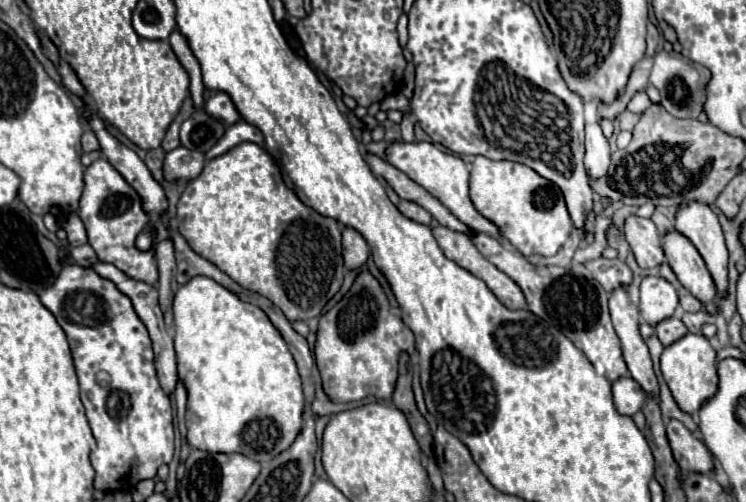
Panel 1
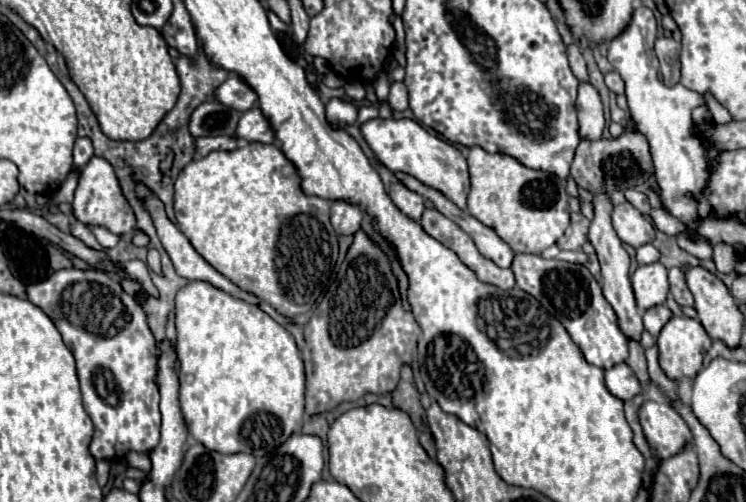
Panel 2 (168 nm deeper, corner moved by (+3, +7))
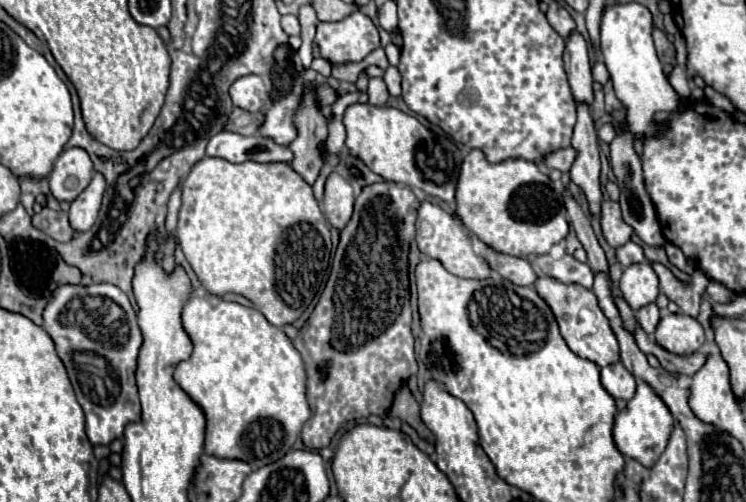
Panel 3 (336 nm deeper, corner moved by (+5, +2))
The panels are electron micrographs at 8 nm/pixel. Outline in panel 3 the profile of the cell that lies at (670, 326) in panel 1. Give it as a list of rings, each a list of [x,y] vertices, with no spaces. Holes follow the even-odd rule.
[[[648,304],[648,306],[644,306],[644,308],[640,308],[636,312],[636,320],[642,326],[642,330],[648,336],[652,336],[656,326],[658,326],[658,322],[660,322],[660,308],[656,304]]]

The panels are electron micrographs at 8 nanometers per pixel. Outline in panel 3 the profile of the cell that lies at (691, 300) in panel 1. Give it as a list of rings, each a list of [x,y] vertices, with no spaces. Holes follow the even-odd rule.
[[[652,264],[654,272],[660,278],[660,288],[662,292],[668,296],[668,300],[676,302],[682,310],[682,314],[696,318],[698,310],[700,310],[700,302],[702,302],[702,294],[706,294],[706,286],[708,286],[708,276],[696,268],[690,276],[688,282],[678,280],[670,268],[662,266],[662,264]]]

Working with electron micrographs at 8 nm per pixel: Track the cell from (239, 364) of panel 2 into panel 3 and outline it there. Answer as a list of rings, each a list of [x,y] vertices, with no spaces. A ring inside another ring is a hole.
[[[214,294],[192,296],[182,310],[182,326],[194,344],[194,352],[186,362],[176,366],[174,380],[204,410],[204,452],[216,458],[236,458],[248,462],[254,470],[282,458],[294,446],[302,424],[310,418],[304,362],[284,330],[270,324],[258,310],[226,302]]]

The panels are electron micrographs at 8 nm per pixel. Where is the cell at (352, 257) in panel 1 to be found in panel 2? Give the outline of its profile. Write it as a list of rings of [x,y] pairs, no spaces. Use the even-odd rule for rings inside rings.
[[[338,199],[332,203],[332,225],[338,235],[354,235],[362,223],[362,209],[354,203]]]

